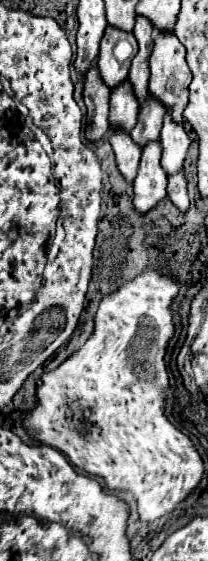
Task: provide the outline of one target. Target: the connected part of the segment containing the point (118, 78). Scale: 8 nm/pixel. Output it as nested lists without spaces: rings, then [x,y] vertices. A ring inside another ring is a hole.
[[[107,28],[105,36],[101,40],[97,68],[99,68],[101,80],[109,88],[115,88],[115,86],[119,86],[119,84],[123,84],[127,80],[129,66],[131,66],[131,60],[135,56],[135,52],[137,52],[137,40],[135,40],[133,34],[119,32],[117,28]],[[121,40],[127,40],[131,44],[131,54],[129,56],[115,56],[115,46]]]

